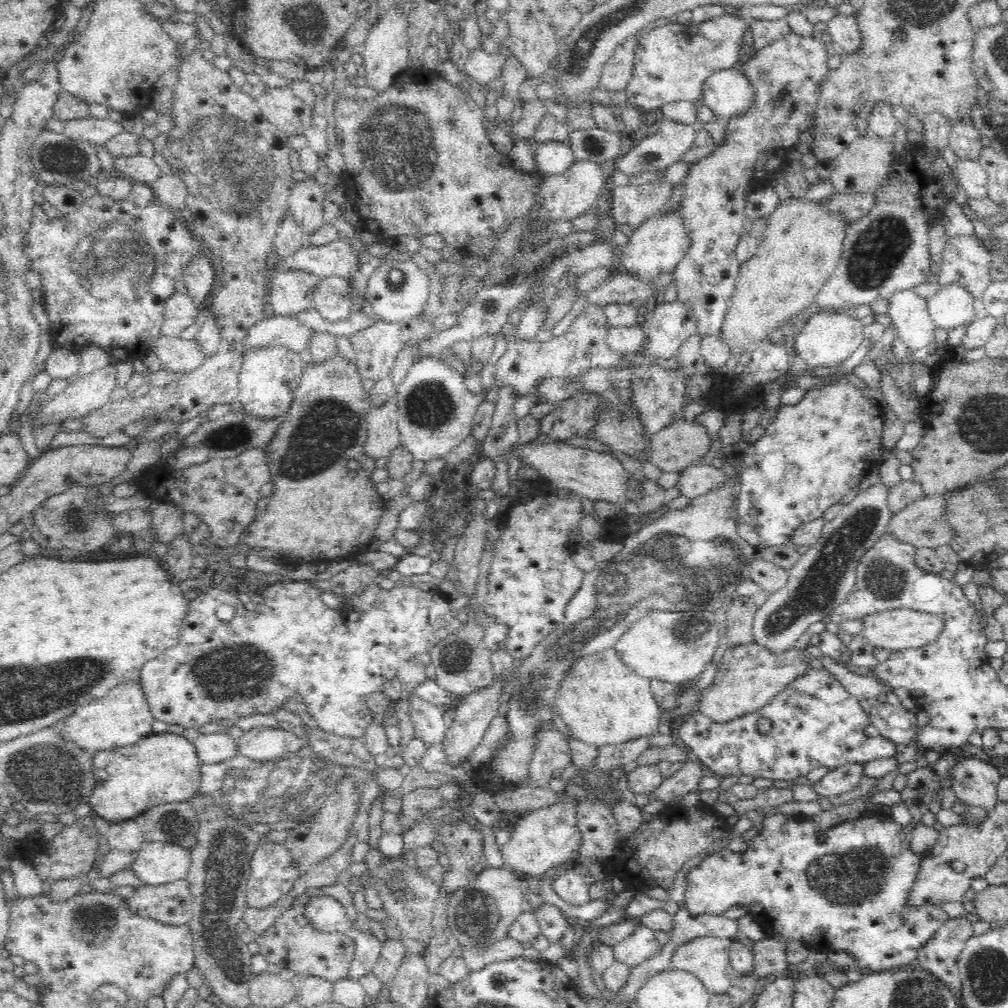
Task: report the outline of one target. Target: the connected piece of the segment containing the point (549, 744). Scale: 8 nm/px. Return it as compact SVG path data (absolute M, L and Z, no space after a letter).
M552 723L540 734L540 742L536 744L530 782L534 786L548 786L554 772L563 771L572 764L572 747L568 738L562 735Z

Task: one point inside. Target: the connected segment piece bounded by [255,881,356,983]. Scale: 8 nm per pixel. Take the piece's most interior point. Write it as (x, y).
(293, 941)

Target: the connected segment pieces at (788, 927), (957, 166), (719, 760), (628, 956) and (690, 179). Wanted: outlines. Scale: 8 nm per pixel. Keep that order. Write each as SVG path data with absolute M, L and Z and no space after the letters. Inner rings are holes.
M770 807L763 813L762 832L748 841L746 850L739 853L724 848L686 875L684 902L692 913L721 914L726 907L739 905L763 926L764 937L780 944L800 940L812 952L850 953L858 960L857 968L864 972L904 969L950 918L940 904L910 902L923 854L910 845L908 826L897 822L886 810L844 821L821 835L812 821L788 819Z
M957 156L953 166L968 198L986 198L987 172L979 159Z
M826 666L822 668L807 668L802 672L802 675L796 676L796 678L791 679L790 682L786 683L771 699L770 702L767 702L764 706L749 712L748 714L742 715L741 717L730 719L728 722L714 722L710 720L707 716L704 716L698 710L692 710L684 718L684 722L680 724L680 730L678 730L678 735L680 735L681 743L688 745L688 748L691 750L691 756L693 758L699 758L704 765L707 766L710 773L713 773L718 776L732 776L732 775L742 775L752 776L752 778L768 778L768 780L794 780L799 776L806 776L813 768L826 765L827 767L840 766L844 763L865 763L875 758L889 757L896 754L896 746L898 743L892 741L882 735L878 736L866 736L863 733L863 728L870 724L870 719L866 715L864 709L860 705L860 699L853 694L850 694L849 690L846 690L846 687L842 682L834 675ZM766 717L772 720L773 728L769 734L762 735L757 731L757 721Z
M636 925L622 942L613 946L615 960L634 966L652 956L661 947L654 933L655 930L646 925Z
M794 32L790 34L786 34L783 37L777 38L772 42L769 46L762 48L760 50L754 51L754 54L751 55L751 59L746 64L741 64L739 66L740 70L745 74L745 76L752 82L752 85L757 89L759 98L756 100L756 106L752 106L752 110L750 113L732 117L730 120L726 122L726 135L723 139L723 144L720 145L712 154L706 156L706 158L702 158L702 160L698 160L696 163L689 165L689 171L685 176L684 184L686 185L686 192L683 196L682 207L685 207L685 215L686 222L689 226L690 231L692 231L694 244L690 246L688 252L686 252L686 256L682 258L682 260L675 266L673 271L674 281L677 286L677 298L682 299L686 303L686 305L690 307L694 307L694 312L697 316L697 335L699 336L699 354L703 358L703 361L706 363L707 370L711 373L717 375L722 368L724 368L724 364L728 362L728 358L730 358L730 351L727 349L726 345L722 343L722 336L720 336L720 327L727 309L727 306L730 302L730 295L734 292L735 282L738 276L739 266L741 265L740 260L738 260L737 254L735 253L735 246L738 242L738 237L740 233L743 231L742 222L744 222L745 218L745 206L747 196L749 195L749 186L751 180L755 178L760 178L766 176L766 174L772 174L776 168L780 166L780 164L786 164L787 154L789 154L794 148L801 148L802 141L805 136L809 132L808 123L806 121L809 118L811 113L816 112L817 107L816 103L821 94L822 82L825 82L826 76L829 74L828 69L828 60L830 60L831 56L828 54L828 50L826 49L826 45L813 36L803 37Z

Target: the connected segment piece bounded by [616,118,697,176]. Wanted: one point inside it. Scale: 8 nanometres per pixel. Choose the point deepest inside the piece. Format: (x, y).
(659, 150)

